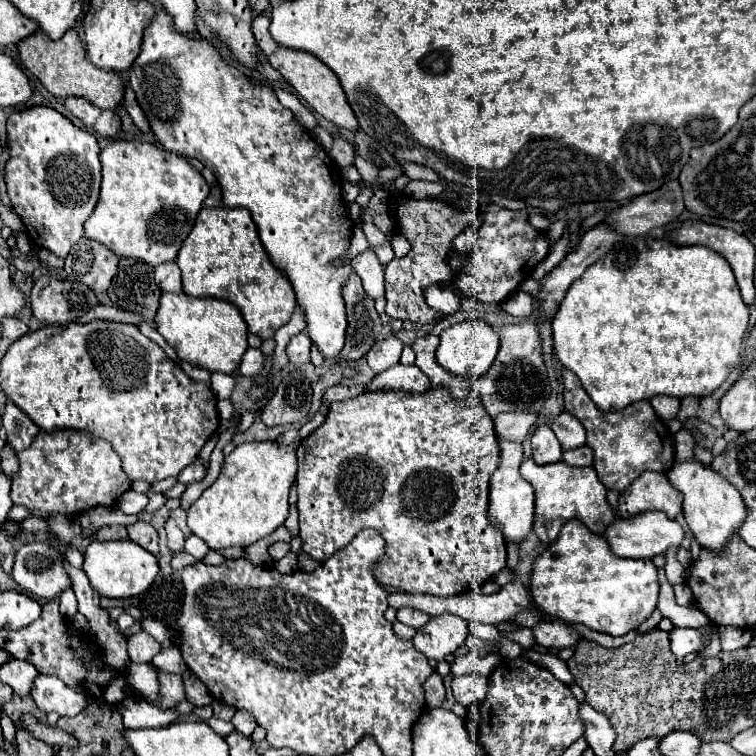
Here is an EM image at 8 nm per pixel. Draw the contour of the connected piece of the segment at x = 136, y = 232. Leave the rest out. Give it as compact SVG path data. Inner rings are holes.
M122 139L110 141L100 153L100 163L102 163L100 201L96 203L94 213L84 223L84 235L110 247L112 253L118 257L142 259L152 267L174 261L184 239L194 227L196 215L202 209L204 199L208 197L208 183L204 181L204 177L192 169L186 157L180 157L176 153L164 151L156 145L142 141Z

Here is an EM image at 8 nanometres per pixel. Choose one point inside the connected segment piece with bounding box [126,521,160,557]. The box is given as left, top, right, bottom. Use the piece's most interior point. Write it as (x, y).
(144, 534)

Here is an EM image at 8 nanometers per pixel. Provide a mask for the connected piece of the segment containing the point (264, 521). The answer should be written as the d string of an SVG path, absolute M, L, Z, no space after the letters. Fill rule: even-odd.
M274 441L264 443L242 443L234 447L230 455L224 457L218 479L200 495L200 499L188 509L188 527L200 537L212 551L222 551L226 547L248 547L262 537L276 531L288 517L288 489L296 477L296 449L298 443L278 447Z

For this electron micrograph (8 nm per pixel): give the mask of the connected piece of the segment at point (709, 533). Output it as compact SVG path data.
M694 459L686 461L686 463L676 463L668 471L668 479L684 497L682 513L684 513L684 519L686 519L694 539L700 543L700 547L704 551L710 551L714 555L722 553L726 549L726 545L730 543L730 539L742 527L742 521L746 521L748 509L746 509L740 493L734 489L734 485L724 481L710 467L704 467Z

